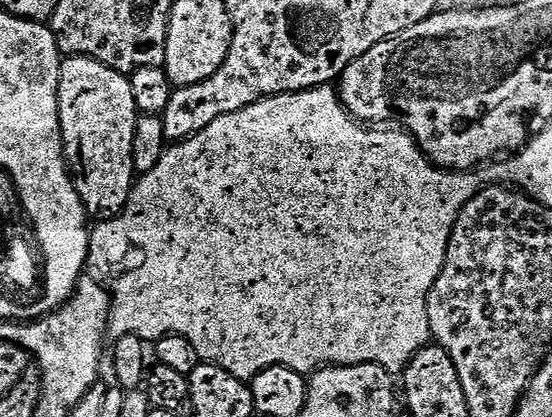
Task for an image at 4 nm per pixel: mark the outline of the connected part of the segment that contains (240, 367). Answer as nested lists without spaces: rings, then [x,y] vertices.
[[[321,85],[304,91],[287,91],[285,95],[269,95],[210,121],[210,125],[186,139],[173,142],[162,153],[158,165],[133,182],[124,208],[113,219],[97,222],[88,236],[87,266],[91,270],[93,267],[97,276],[108,275],[109,279],[107,326],[113,327],[117,336],[136,335],[145,341],[155,341],[164,335],[181,335],[194,345],[203,362],[218,365],[226,369],[226,373],[234,373],[234,377],[245,381],[251,381],[267,367],[289,367],[311,373],[329,365],[349,367],[376,363],[389,373],[403,372],[412,356],[430,343],[428,290],[444,264],[442,244],[446,239],[448,210],[452,203],[463,204],[474,195],[478,184],[475,174],[437,167],[417,147],[411,135],[388,130],[392,129],[373,129],[353,119],[341,103],[337,88]]]

